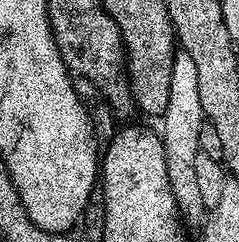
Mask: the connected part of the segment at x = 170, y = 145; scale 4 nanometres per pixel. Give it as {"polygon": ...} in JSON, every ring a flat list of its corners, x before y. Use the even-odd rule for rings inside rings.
{"polygon":[[183,51,177,52,174,67,171,68,170,98,164,115,160,119,160,134,163,150,166,151,166,171,170,180,171,193,174,195,179,214,188,224,199,224,206,215,199,184,196,181,195,160,200,153,199,132,205,121,202,103,199,102,198,71,190,57]]}

